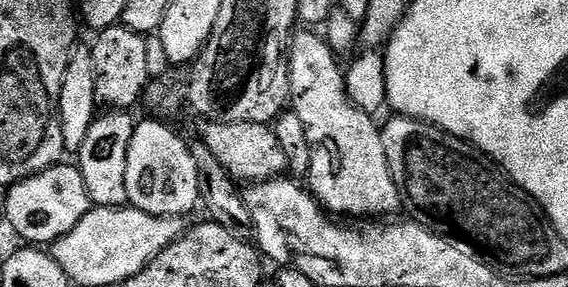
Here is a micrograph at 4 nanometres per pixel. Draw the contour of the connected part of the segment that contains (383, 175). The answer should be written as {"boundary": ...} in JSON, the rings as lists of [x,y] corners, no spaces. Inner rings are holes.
{"boundary":[[[299,29],[291,36],[289,44],[289,85],[291,86],[290,102],[305,125],[305,137],[311,150],[311,164],[305,176],[306,186],[324,211],[335,217],[348,215],[351,221],[367,221],[372,217],[391,217],[401,204],[397,185],[389,173],[389,161],[385,161],[385,145],[380,124],[353,103],[346,91],[345,71],[326,38],[311,29]]]}

